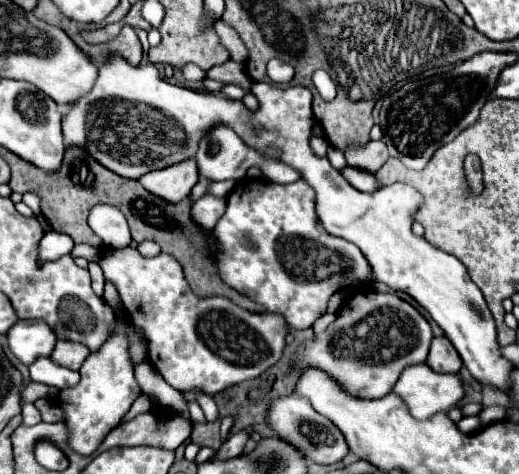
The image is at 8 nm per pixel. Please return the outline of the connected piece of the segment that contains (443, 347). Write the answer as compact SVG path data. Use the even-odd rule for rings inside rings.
M434 337L430 345L428 365L436 369L436 373L458 373L462 367L462 359L454 345L448 341L448 337Z

